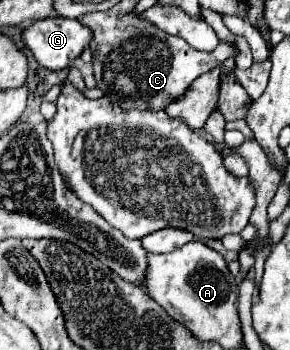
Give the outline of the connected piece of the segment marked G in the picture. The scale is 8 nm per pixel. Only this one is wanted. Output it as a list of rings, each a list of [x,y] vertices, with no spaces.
[[[47,17],[47,19],[33,21],[29,27],[25,27],[21,39],[41,67],[59,71],[59,69],[67,69],[81,55],[81,51],[87,49],[87,43],[91,41],[91,31],[85,25],[81,25],[77,19]]]

